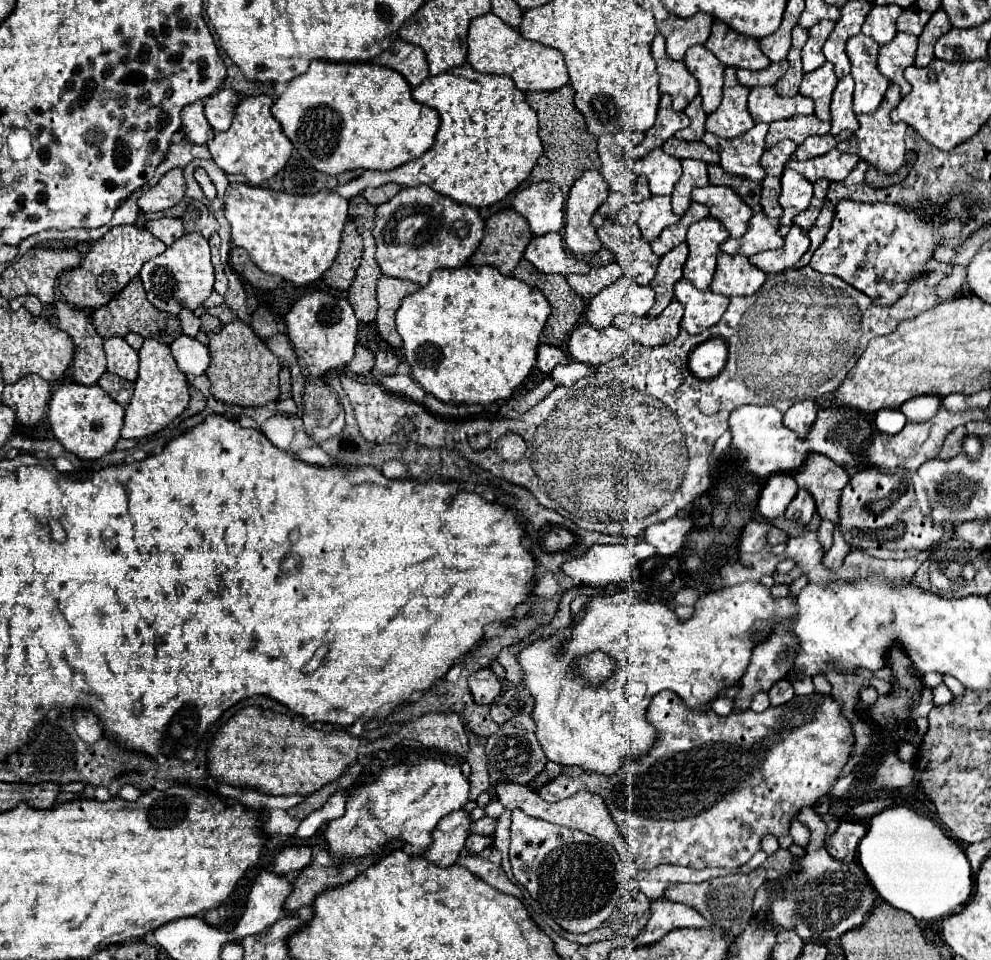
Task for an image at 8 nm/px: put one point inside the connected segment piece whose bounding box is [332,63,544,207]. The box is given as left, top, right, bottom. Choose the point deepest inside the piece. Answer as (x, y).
(488, 143)

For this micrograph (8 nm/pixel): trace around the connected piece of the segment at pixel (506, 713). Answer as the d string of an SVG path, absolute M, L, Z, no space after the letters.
M492 705L492 711L490 711L492 719L498 723L498 725L504 725L510 717L512 717L512 711L506 707L506 705Z

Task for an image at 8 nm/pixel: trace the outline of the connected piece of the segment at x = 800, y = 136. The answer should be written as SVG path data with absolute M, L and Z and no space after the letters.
M794 115L784 121L774 121L766 135L766 149L774 147L782 139L792 139L800 145L810 135L830 133L830 121L820 121L816 115Z

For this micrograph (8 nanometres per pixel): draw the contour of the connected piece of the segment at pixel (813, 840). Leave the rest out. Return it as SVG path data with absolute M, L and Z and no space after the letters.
M814 809L800 811L798 821L810 829L810 843L806 845L806 855L800 861L800 869L792 883L764 883L754 897L754 915L762 911L774 927L794 929L806 943L838 939L846 931L864 923L868 913L874 909L878 893L872 889L858 863L856 871L848 871L848 865L842 865L842 861L836 861L828 855L824 847L827 825Z

